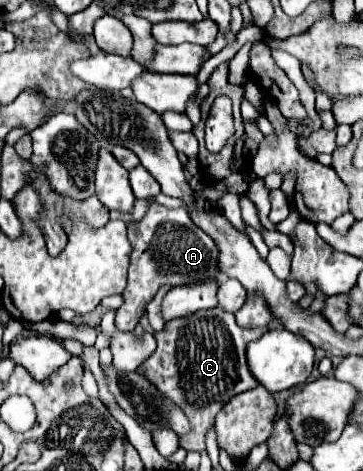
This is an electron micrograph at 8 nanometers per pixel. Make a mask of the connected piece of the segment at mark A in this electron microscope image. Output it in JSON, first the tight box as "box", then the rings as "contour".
{"box":[115,203,223,331],"contour":[[[151,203],[139,223],[127,225],[127,235],[133,251],[129,265],[129,283],[123,291],[123,305],[117,309],[115,317],[115,327],[119,331],[131,331],[139,323],[145,305],[157,295],[163,285],[193,285],[205,279],[217,281],[223,277],[219,271],[219,249],[215,241],[205,231],[197,229],[185,207],[169,209],[159,203]]]}

